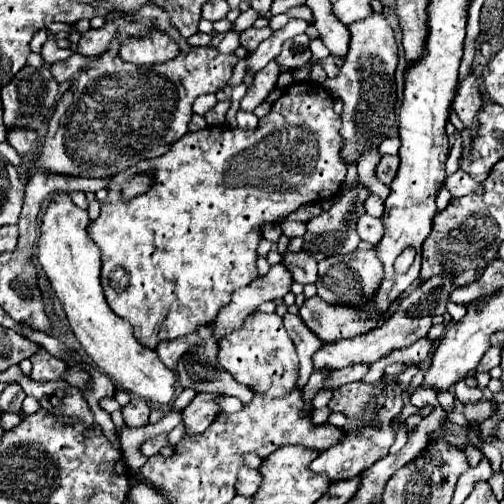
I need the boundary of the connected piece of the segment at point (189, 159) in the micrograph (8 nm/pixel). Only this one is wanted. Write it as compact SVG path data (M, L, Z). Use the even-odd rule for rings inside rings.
M295 82L293 86L289 86L281 98L273 104L271 112L259 120L259 128L253 130L253 132L247 132L247 130L239 130L239 128L225 128L225 126L211 126L211 128L205 128L205 130L199 130L199 132L187 132L179 142L175 142L167 154L155 158L155 160L145 160L145 162L139 162L137 166L132 166L123 172L111 177L107 184L107 198L103 200L103 206L101 206L101 214L97 220L93 220L87 228L87 234L89 238L99 246L101 250L101 262L103 262L103 270L101 270L101 286L103 286L103 294L111 306L111 310L129 320L131 326L133 326L133 334L135 338L145 346L145 348L155 348L161 340L175 340L179 336L185 336L189 332L193 332L195 328L199 326L205 326L205 324L211 324L215 320L215 314L227 306L231 302L231 294L233 290L237 288L243 288L247 286L251 280L255 280L257 276L257 266L255 266L255 260L257 260L257 244L259 244L259 238L261 238L261 224L265 222L277 222L277 220L283 220L289 212L297 210L299 206L303 204L309 204L309 202L325 202L327 198L333 200L335 194L339 192L343 180L345 180L345 174L347 174L347 168L339 156L339 150L343 146L343 140L339 136L339 128L341 128L341 116L333 110L333 98L331 94L317 82ZM145 172L153 172L153 186L133 198L133 200L123 200L121 196L121 185L137 174L145 174Z

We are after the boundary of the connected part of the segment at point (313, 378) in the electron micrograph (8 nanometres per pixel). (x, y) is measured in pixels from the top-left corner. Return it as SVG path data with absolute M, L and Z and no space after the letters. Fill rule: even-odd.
M319 370L313 371L311 374L307 385L303 388L303 416L307 414L311 414L309 410L311 410L311 401L313 400L314 396L321 390L324 381L327 379L328 375L331 373L330 370Z

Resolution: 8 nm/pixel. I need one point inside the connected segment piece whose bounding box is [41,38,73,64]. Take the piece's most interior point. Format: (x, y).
(51, 52)

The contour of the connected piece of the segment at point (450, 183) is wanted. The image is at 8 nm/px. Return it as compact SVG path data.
M457 170L455 174L447 176L445 188L451 192L453 198L461 198L461 196L473 194L473 192L475 192L475 194L481 194L481 192L483 192L481 184L475 182L475 180L473 180L467 172L463 172L463 170Z

